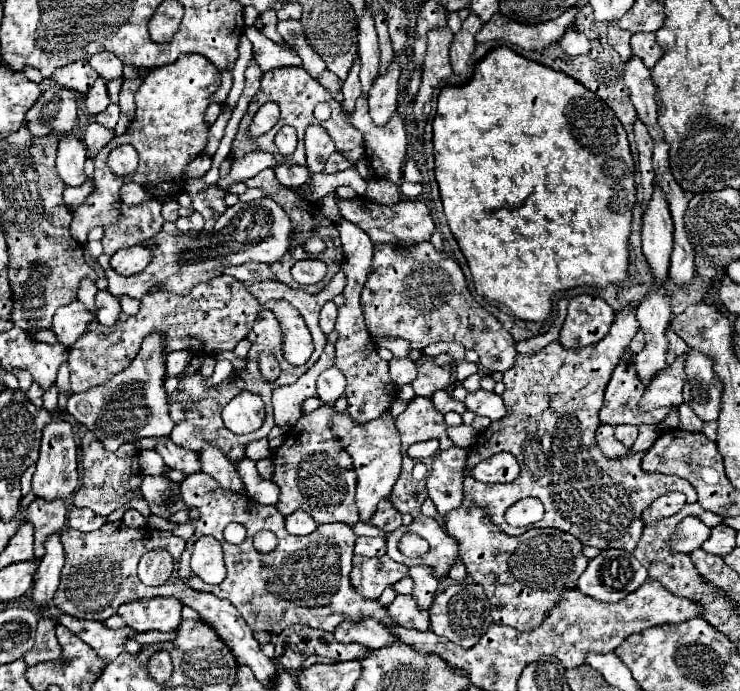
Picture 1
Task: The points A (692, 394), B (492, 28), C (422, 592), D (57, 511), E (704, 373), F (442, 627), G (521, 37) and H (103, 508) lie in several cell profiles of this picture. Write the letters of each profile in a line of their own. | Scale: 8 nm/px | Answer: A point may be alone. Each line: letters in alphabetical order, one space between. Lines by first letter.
A E
B G
C
D
F
H

